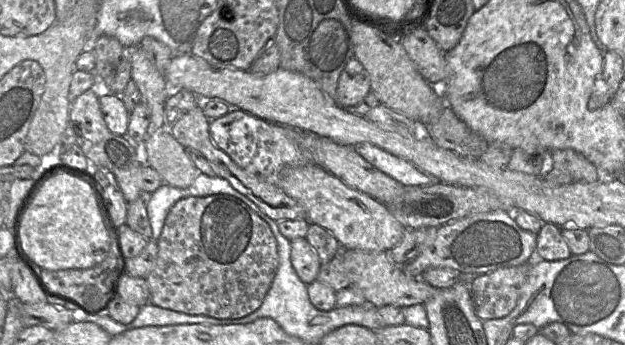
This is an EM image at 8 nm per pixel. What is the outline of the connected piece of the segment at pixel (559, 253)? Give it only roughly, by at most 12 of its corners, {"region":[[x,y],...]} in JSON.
{"region":[[544,223],[535,257],[556,261],[572,255],[562,229]]}

